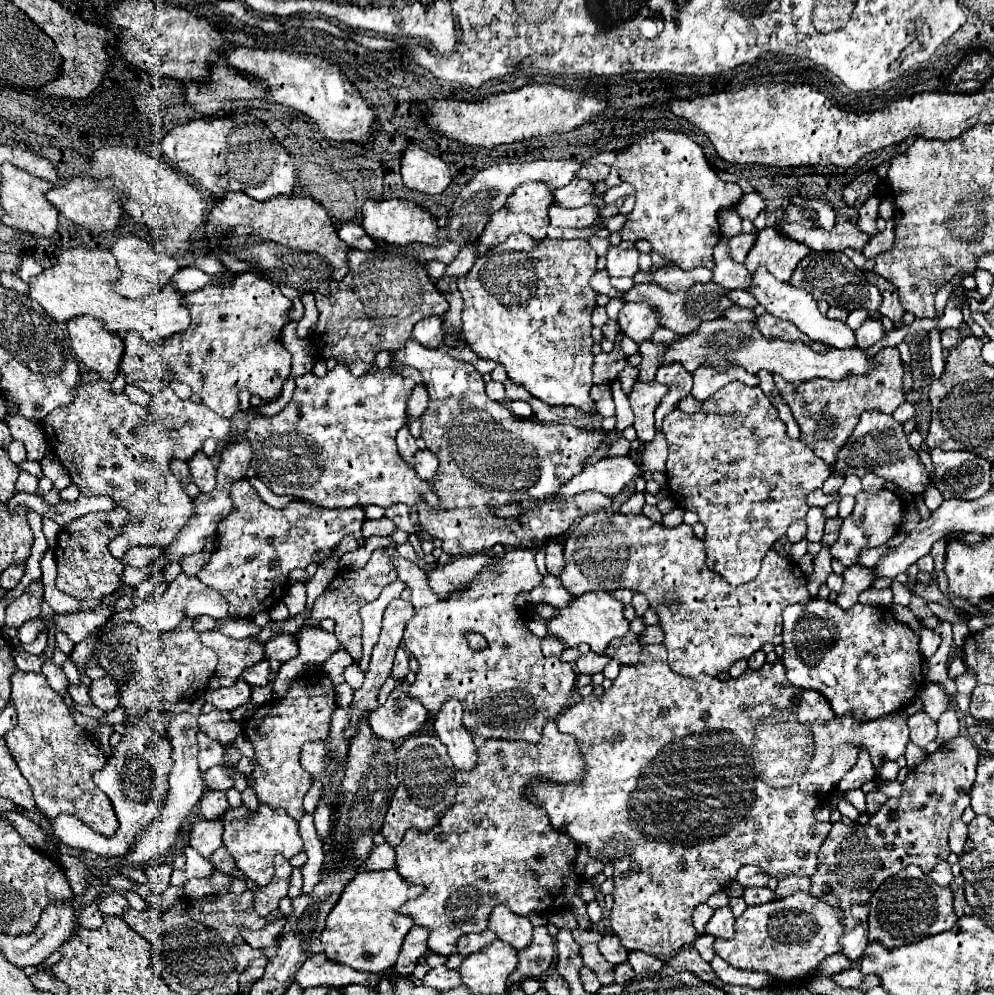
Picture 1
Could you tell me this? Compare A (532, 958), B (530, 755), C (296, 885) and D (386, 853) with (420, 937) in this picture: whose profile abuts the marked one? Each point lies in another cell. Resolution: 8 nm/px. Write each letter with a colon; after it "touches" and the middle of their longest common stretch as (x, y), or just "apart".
A: apart
B: touches (427, 934)
C: apart
D: apart

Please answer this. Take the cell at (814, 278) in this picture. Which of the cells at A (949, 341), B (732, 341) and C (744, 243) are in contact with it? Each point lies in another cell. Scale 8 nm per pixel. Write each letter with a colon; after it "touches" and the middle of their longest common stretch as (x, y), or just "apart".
A: apart
B: apart
C: apart

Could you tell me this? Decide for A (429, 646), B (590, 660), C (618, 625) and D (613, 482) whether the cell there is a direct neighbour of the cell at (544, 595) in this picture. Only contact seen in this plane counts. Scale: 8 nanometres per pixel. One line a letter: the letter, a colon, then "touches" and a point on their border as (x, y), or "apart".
A: touches (538, 585)
B: apart
C: touches (567, 604)
D: apart

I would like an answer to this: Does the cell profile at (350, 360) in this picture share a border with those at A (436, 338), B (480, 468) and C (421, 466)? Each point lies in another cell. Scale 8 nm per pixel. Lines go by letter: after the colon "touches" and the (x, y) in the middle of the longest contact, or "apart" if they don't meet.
A: touches (422, 319)
B: touches (402, 347)
C: apart

